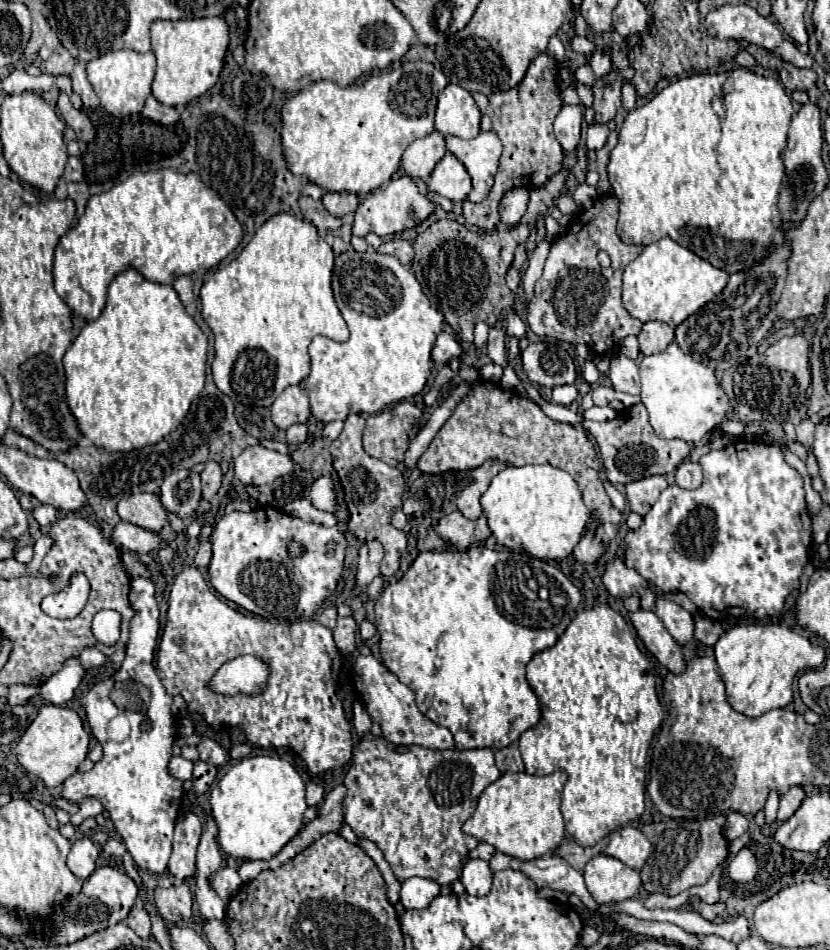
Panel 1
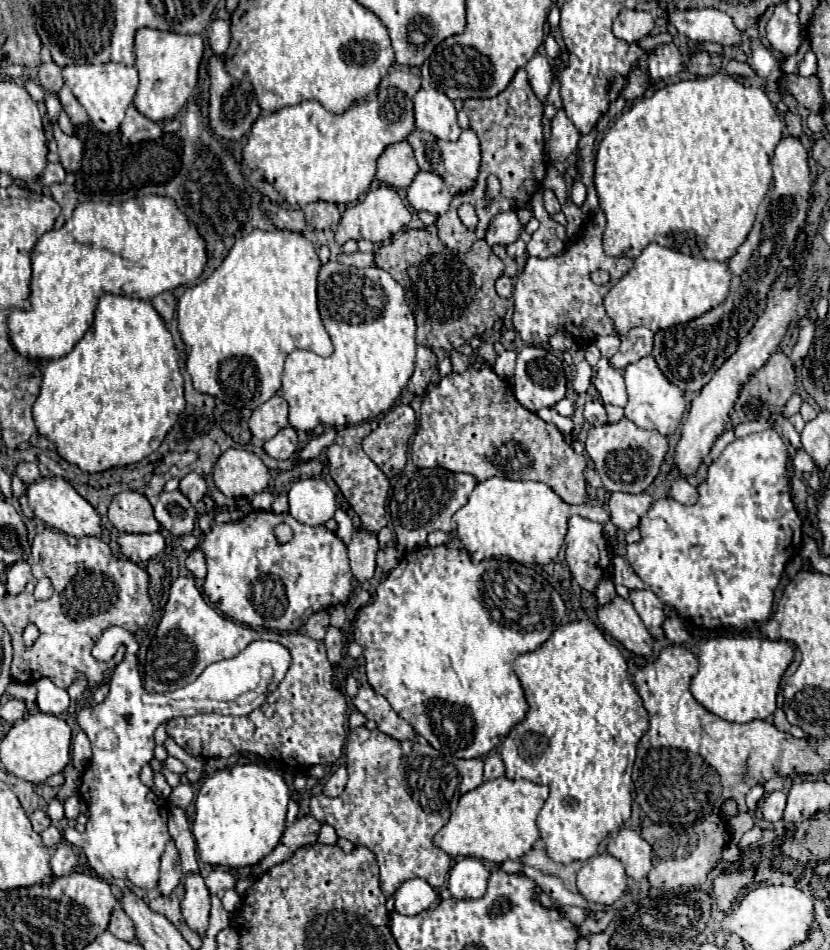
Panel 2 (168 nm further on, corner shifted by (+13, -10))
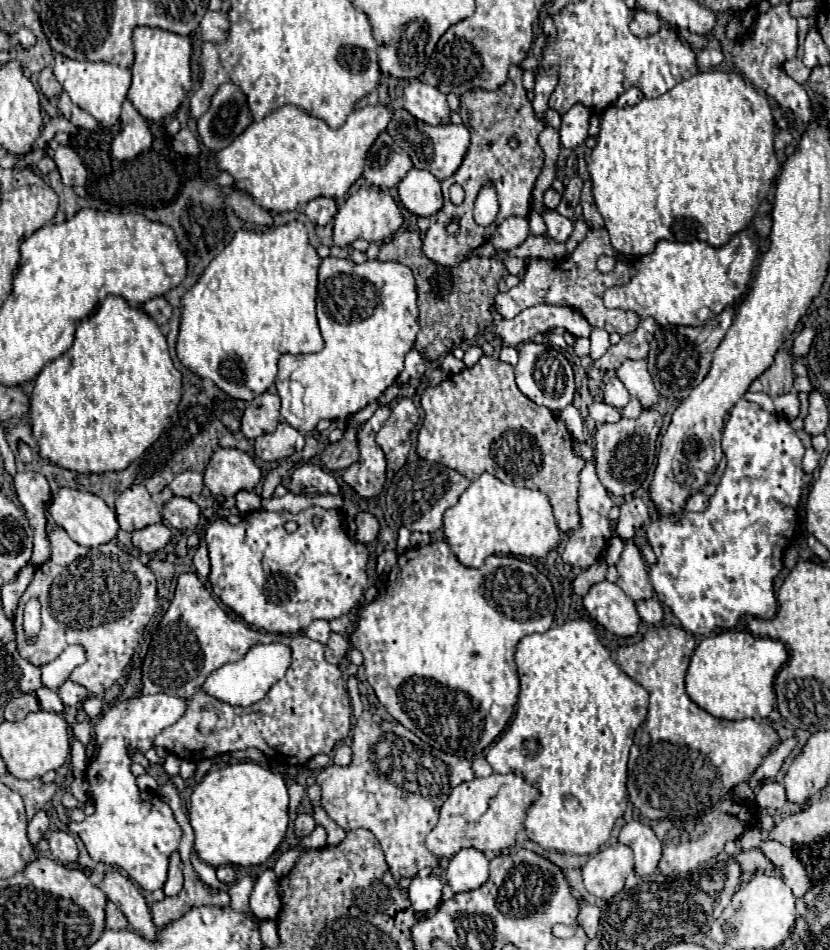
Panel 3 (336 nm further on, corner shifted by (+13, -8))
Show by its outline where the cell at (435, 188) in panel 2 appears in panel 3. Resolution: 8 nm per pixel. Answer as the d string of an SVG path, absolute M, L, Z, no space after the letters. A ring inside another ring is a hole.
M412 168L398 184L398 196L406 210L416 216L432 216L442 208L440 182L424 170Z

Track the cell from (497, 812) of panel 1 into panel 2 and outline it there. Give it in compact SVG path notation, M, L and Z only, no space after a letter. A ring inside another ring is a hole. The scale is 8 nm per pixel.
M508 778L486 780L460 798L458 808L452 812L448 824L436 834L434 844L452 858L472 856L494 864L504 860L520 860L532 850L534 842L540 840L536 816L540 814L546 798L548 786L528 780L514 782Z

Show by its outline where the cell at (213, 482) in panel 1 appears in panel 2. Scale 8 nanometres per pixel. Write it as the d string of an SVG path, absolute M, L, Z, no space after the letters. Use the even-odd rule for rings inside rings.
M190 472L190 474L184 476L182 482L180 482L180 492L182 492L192 504L200 502L200 500L204 498L206 490L208 490L208 488L206 488L204 476L200 476L200 474L196 474L196 472Z

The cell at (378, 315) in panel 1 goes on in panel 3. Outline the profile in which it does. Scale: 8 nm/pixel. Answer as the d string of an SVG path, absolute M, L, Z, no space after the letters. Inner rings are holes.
M332 256L324 258L318 270L316 298L316 314L324 338L324 348L318 354L284 354L280 358L276 390L282 400L282 418L292 428L306 434L314 430L322 418L344 420L374 402L402 372L404 356L414 346L420 326L418 316L412 314L408 306L418 306L416 298L418 294L414 274L400 262L368 260L364 264L354 264L352 260L340 260Z

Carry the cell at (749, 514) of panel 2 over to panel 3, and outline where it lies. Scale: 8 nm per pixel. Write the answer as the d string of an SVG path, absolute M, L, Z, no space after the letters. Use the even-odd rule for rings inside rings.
M738 400L730 412L722 434L722 450L726 454L726 470L704 512L682 512L670 518L656 518L646 530L648 542L658 562L650 566L650 582L656 596L666 604L682 628L696 636L708 636L716 628L734 628L738 618L752 614L756 618L772 618L776 614L776 596L772 602L774 578L782 570L782 552L796 532L796 510L804 488L812 482L802 470L804 446L790 422L778 414L764 412L758 404Z

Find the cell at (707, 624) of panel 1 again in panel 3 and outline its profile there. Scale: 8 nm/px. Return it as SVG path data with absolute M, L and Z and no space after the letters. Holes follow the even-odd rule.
M648 598L648 600L640 600L636 604L636 610L638 610L638 616L648 624L660 624L662 618L664 618L664 610L660 606L660 602L656 598Z

